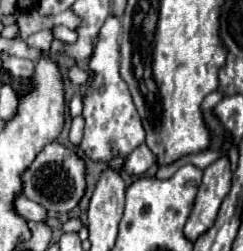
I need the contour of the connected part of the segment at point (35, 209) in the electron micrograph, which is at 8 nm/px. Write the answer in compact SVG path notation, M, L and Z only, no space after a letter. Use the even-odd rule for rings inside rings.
M25 195L17 197L17 213L21 213L29 221L47 221L49 219L47 209L43 205L37 205L35 201L27 199Z

